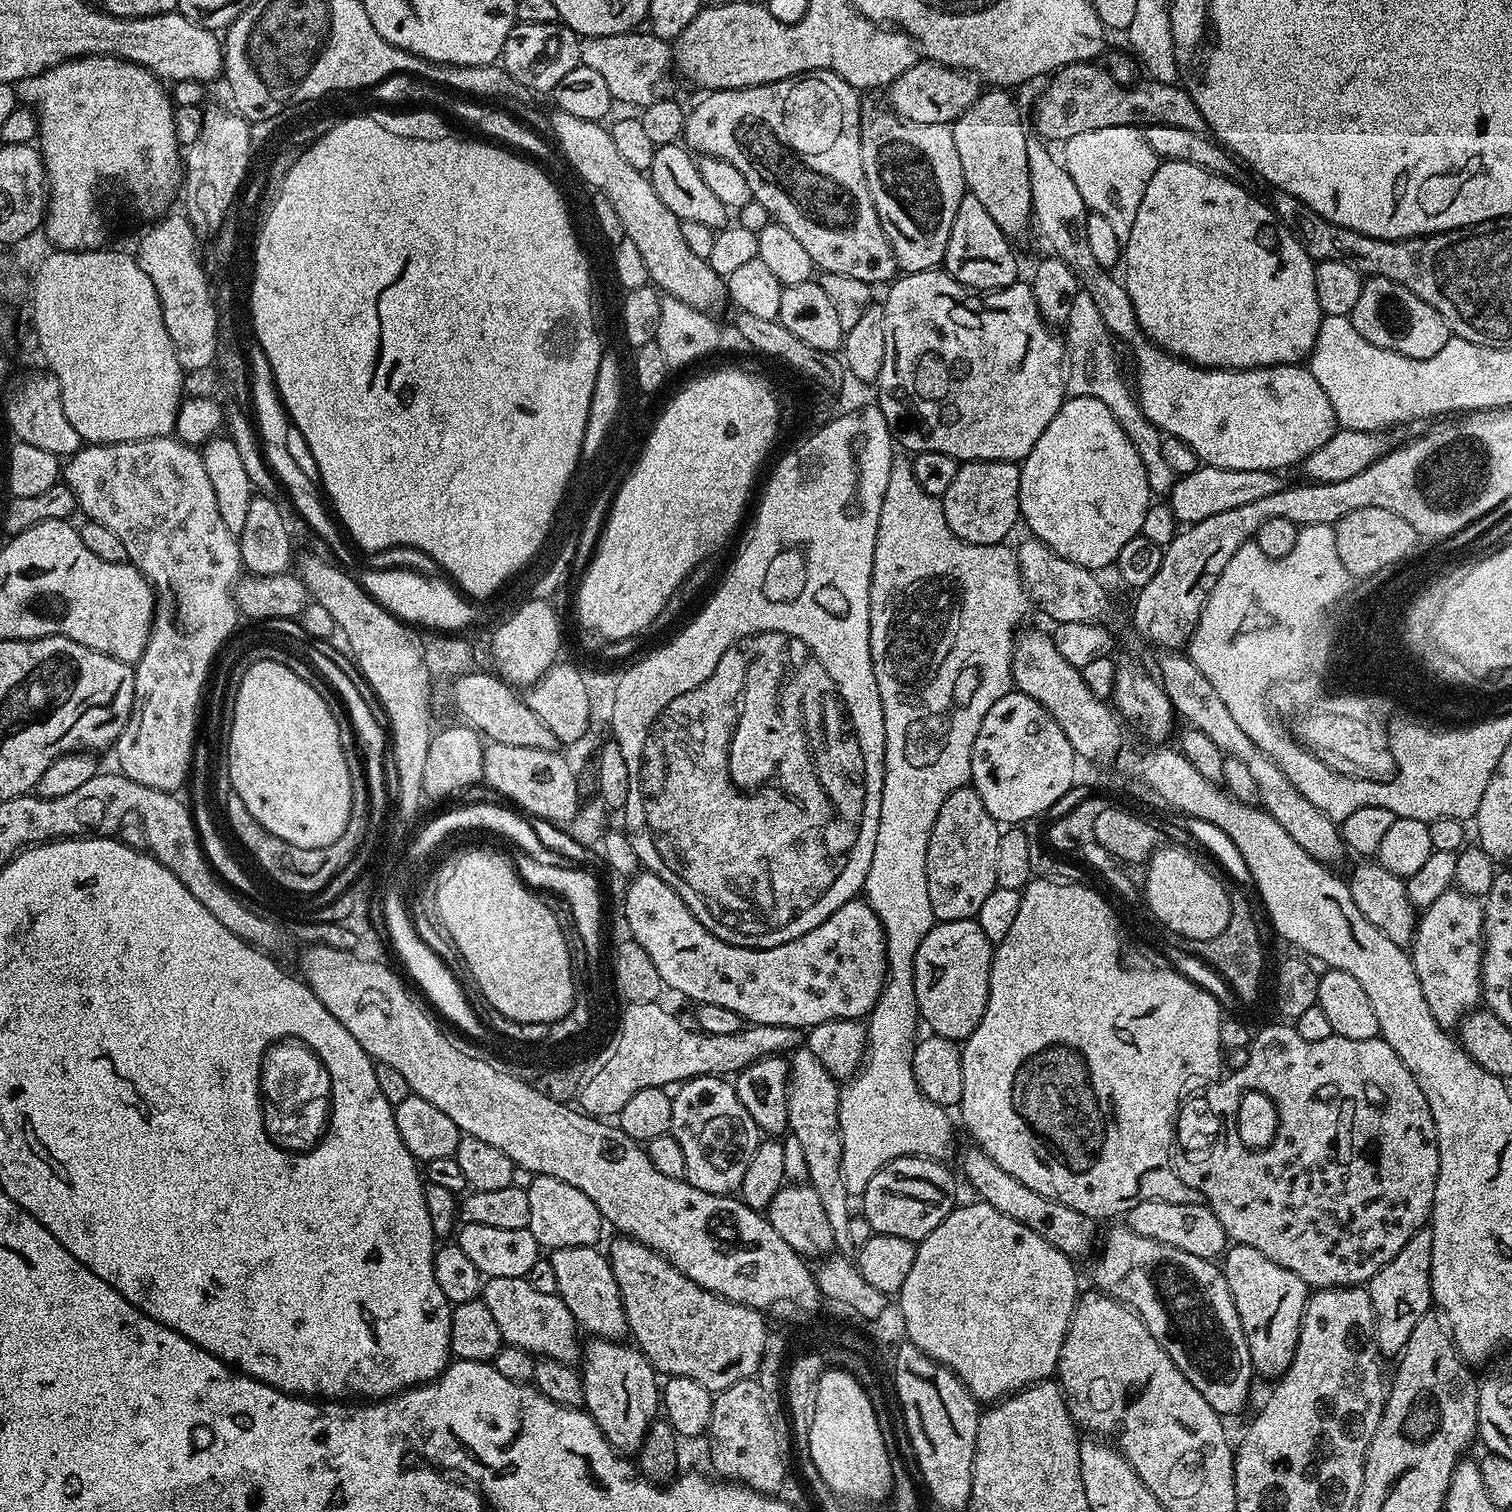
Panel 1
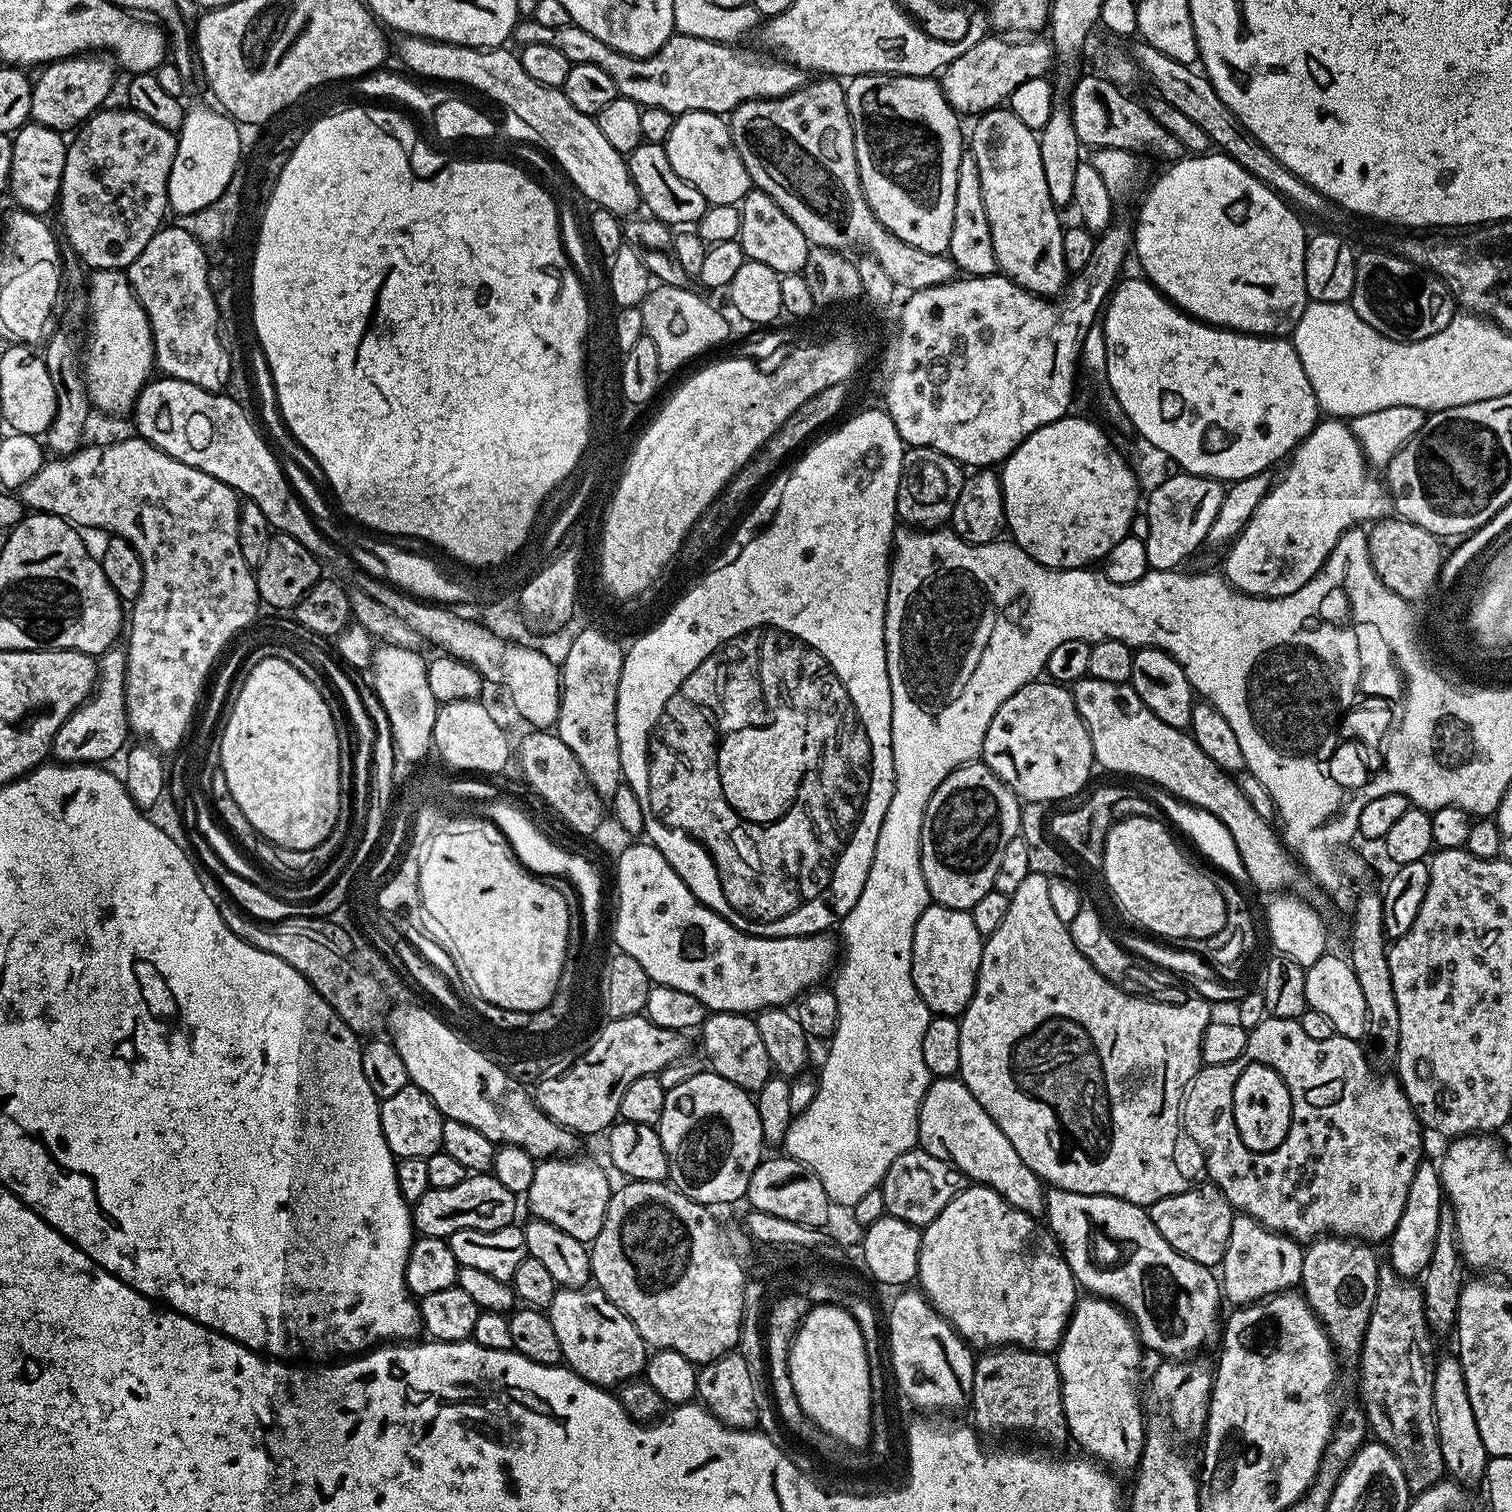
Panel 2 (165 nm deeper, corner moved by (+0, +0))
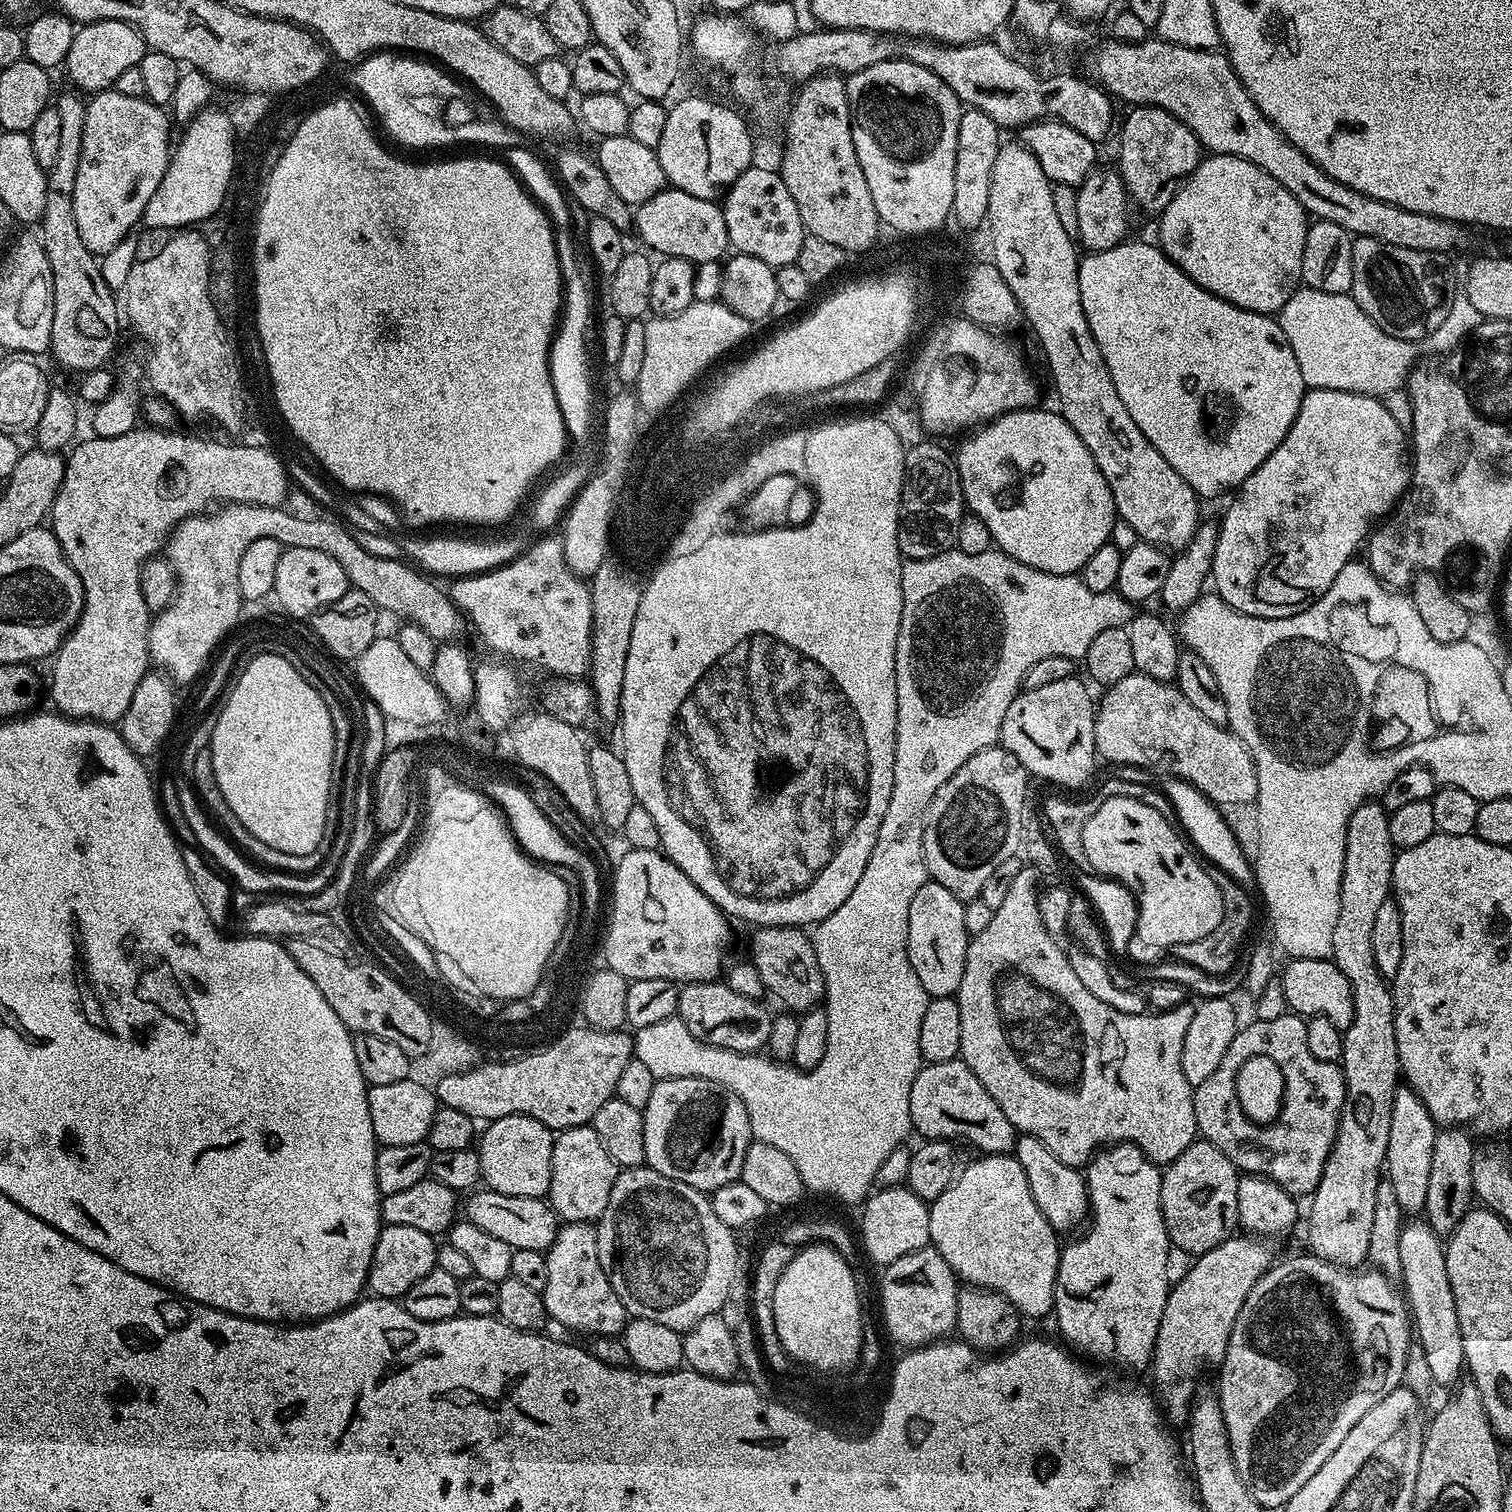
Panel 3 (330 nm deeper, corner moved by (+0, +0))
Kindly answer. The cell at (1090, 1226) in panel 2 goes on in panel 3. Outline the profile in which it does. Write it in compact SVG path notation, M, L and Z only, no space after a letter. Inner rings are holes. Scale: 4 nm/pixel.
M1017 1135L1014 1155L1022 1166L1022 1174L1026 1174L1026 1182L1030 1182L1030 1194L1034 1194L1038 1210L1042 1210L1042 1218L1046 1218L1058 1234L1064 1234L1071 1228L1079 1229L1090 1212L1085 1173L1079 1168L1066 1166L1066 1162L1058 1162L1058 1158L1054 1158L1054 1154L1050 1154L1036 1136Z

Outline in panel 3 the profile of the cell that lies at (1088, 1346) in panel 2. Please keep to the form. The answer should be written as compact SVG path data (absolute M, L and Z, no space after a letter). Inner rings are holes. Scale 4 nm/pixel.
M1127 1142L1097 1151L1087 1165L1090 1223L1083 1229L1084 1236L1069 1244L1065 1243L1060 1249L1052 1306L1056 1324L1064 1335L1063 1343L1073 1353L1089 1361L1113 1360L1120 1368L1144 1369L1152 1363L1152 1353L1156 1351L1158 1338L1158 1322L1162 1322L1162 1310L1166 1310L1170 1287L1170 1241L1160 1209L1161 1175L1161 1169L1148 1159L1148 1155L1138 1145Z

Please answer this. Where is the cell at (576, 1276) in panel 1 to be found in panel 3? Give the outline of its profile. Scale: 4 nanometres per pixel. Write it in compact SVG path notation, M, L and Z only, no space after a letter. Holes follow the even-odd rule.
M491 1190L480 1191L473 1191L467 1197L468 1205L465 1208L463 1205L462 1212L467 1220L474 1222L474 1226L482 1226L486 1234L494 1234L494 1238L502 1238L502 1242L509 1244L513 1250L538 1250L547 1253L558 1231L558 1217L552 1211L547 1199L539 1196L526 1198L498 1194Z

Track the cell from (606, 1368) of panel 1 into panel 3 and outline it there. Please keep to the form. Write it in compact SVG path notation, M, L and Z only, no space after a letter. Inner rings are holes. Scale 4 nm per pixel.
M565 1223L557 1231L546 1253L546 1290L543 1300L547 1315L572 1332L585 1332L585 1337L620 1336L628 1325L629 1314L622 1298L614 1294L610 1278L602 1270L596 1245L596 1229L591 1223Z

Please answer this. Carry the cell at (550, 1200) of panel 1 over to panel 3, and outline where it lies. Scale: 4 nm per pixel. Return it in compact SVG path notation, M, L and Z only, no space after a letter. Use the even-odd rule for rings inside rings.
M589 1125L574 1126L555 1133L552 1145L552 1173L550 1174L550 1186L546 1197L561 1221L569 1224L586 1224L599 1221L600 1215L606 1210L606 1202L610 1202L610 1190L614 1190L616 1181L617 1166L614 1158L606 1154L606 1146L598 1138L598 1134Z

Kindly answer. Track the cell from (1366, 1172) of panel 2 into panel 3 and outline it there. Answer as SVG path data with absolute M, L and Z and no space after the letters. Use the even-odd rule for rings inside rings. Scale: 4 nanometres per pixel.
M1285 1014L1269 1020L1257 1020L1250 1026L1237 1031L1234 1042L1230 1042L1230 1050L1222 1057L1222 1063L1206 1078L1206 1082L1195 1085L1192 1093L1194 1102L1194 1118L1197 1133L1208 1140L1241 1173L1253 1176L1265 1176L1272 1180L1282 1190L1286 1190L1294 1198L1311 1197L1318 1182L1322 1178L1324 1163L1332 1152L1332 1143L1336 1137L1336 1127L1340 1124L1340 1112L1344 1109L1344 1073L1339 1063L1322 1062L1322 1058L1314 1058L1310 1054L1310 1046L1306 1046L1306 1020L1303 1016ZM1255 1055L1265 1055L1272 1058L1281 1067L1282 1078L1285 1082L1284 1102L1275 1121L1271 1124L1255 1124L1243 1112L1236 1098L1236 1074L1247 1059Z

